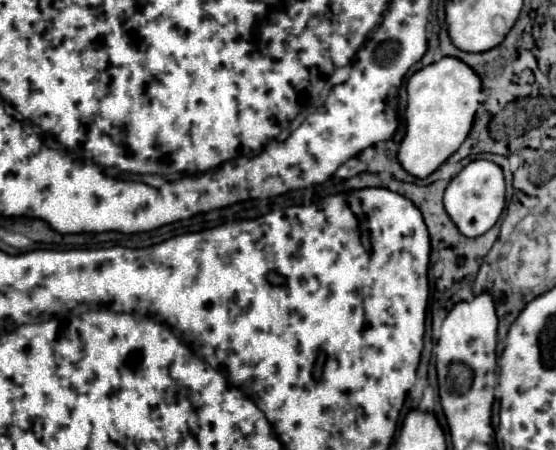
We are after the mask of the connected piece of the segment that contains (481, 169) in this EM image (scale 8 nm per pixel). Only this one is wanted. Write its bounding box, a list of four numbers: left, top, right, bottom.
[444,160,505,238]

